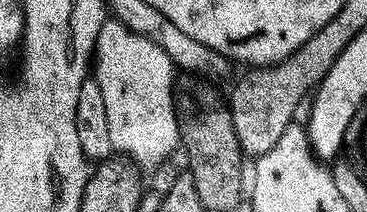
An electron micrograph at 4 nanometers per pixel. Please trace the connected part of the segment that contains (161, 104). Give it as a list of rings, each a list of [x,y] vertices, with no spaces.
[[[106,20],[104,24],[101,25],[95,51],[95,77],[99,88],[103,92],[103,105],[107,107],[107,128],[111,128],[111,144],[118,155],[132,160],[138,167],[144,168],[144,166],[149,165],[157,166],[173,149],[178,149],[179,114],[175,109],[175,94],[173,98],[173,73],[175,73],[173,61],[167,56],[167,52],[163,52],[163,48],[159,48],[159,44],[155,44],[151,39],[145,38],[141,34],[136,34],[134,30],[123,25],[120,20]]]

